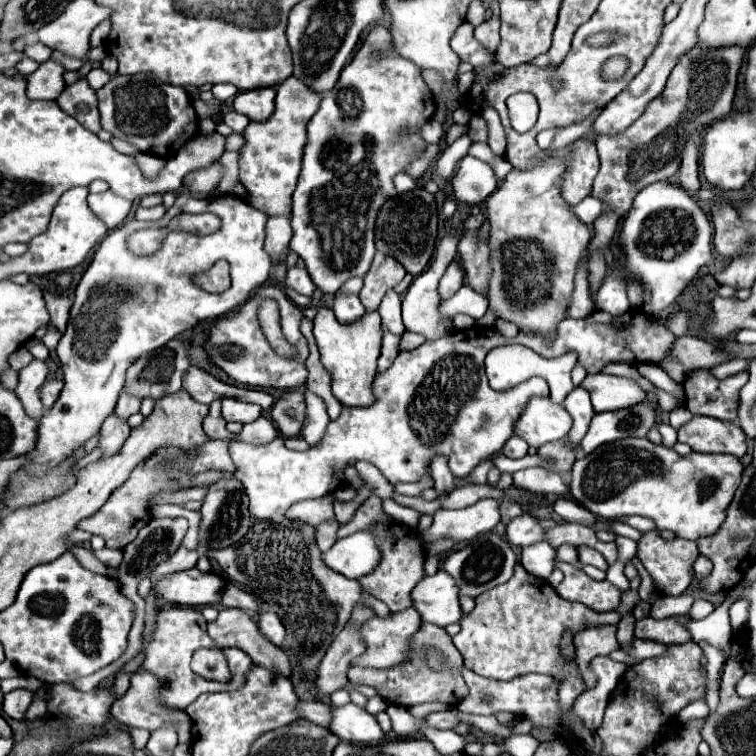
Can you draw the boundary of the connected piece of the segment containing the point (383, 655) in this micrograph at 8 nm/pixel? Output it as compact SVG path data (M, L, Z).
M414 608L390 614L390 618L374 616L362 624L362 638L366 642L366 652L358 656L352 664L390 668L406 658L410 636L420 628L420 618Z

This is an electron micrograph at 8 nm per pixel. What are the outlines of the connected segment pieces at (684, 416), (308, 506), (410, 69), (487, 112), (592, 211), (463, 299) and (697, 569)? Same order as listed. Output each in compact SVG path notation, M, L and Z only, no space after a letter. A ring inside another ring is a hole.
M680 407L670 413L669 423L674 429L678 430L692 418L693 414L686 407Z
M324 496L324 498L297 502L286 512L286 517L289 520L304 520L304 522L308 522L312 526L318 526L318 524L334 518L332 500Z
M374 26L350 64L342 70L334 90L330 94L324 94L318 112L308 122L308 142L304 146L302 156L302 172L298 178L298 186L292 196L292 242L290 248L298 252L298 256L304 260L306 270L314 282L314 286L322 294L334 294L348 278L364 276L372 264L372 258L376 254L374 248L374 218L386 202L388 196L394 196L392 178L394 174L402 172L404 166L418 156L418 152L424 148L422 138L416 134L408 138L400 138L402 126L410 126L416 130L422 126L422 122L430 120L436 112L432 92L428 90L426 82L420 76L420 70L410 62L396 54L388 54L382 60L372 60L370 54L374 48L388 48L390 46L390 32L384 26ZM368 164L366 170L366 186L336 186L336 180L340 182L352 168Z
M486 104L482 110L481 115L486 120L488 127L488 145L495 155L503 156L507 145L507 139L500 117L496 110L488 106L488 104Z
M592 196L584 198L584 200L582 200L580 204L576 204L572 210L574 210L574 214L576 214L578 218L582 218L582 222L588 224L588 226L598 218L600 212L604 212L604 208L600 206L600 202L598 202L596 198L592 198Z
M462 286L452 298L448 298L446 302L440 304L440 314L444 320L452 320L456 314L468 314L472 316L474 320L482 318L488 310L488 298L474 292L470 286Z
M698 556L698 560L694 562L694 574L698 580L702 580L704 576L708 576L712 570L712 562L706 556Z

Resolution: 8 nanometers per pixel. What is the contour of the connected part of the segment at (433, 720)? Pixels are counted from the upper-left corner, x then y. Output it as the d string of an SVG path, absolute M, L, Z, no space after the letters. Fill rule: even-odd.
M434 712L434 714L428 714L424 720L426 720L426 726L432 726L432 728L450 728L452 724L458 722L458 718L452 712Z

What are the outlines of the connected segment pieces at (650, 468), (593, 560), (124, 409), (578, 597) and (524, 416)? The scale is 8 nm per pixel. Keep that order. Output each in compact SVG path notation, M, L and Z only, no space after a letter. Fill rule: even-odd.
M624 438L618 442L602 444L594 452L576 460L572 466L570 478L570 494L574 500L592 514L602 516L606 520L614 520L618 516L644 516L656 524L656 530L672 530L678 538L698 540L702 536L710 536L724 522L724 510L730 504L734 490L740 484L744 466L738 458L730 454L698 454L690 452L688 456L678 456L672 448L662 444L652 444L648 438Z
M578 546L578 560L580 564L593 565L601 570L606 571L608 569L608 564L601 554L598 554L596 550L592 548L586 548L586 546Z
M120 392L120 398L118 398L118 404L116 404L116 408L114 408L114 412L122 418L122 420L128 420L128 416L130 414L134 414L134 412L138 412L140 410L140 398L136 398L136 396L130 396L128 392Z
M556 562L556 566L564 572L564 580L556 588L556 592L564 600L586 604L596 612L608 612L618 608L622 593L613 584L607 580L592 580L572 564Z
M530 398L524 412L514 422L514 436L538 448L566 436L570 426L572 418L562 404L554 404L550 398Z

